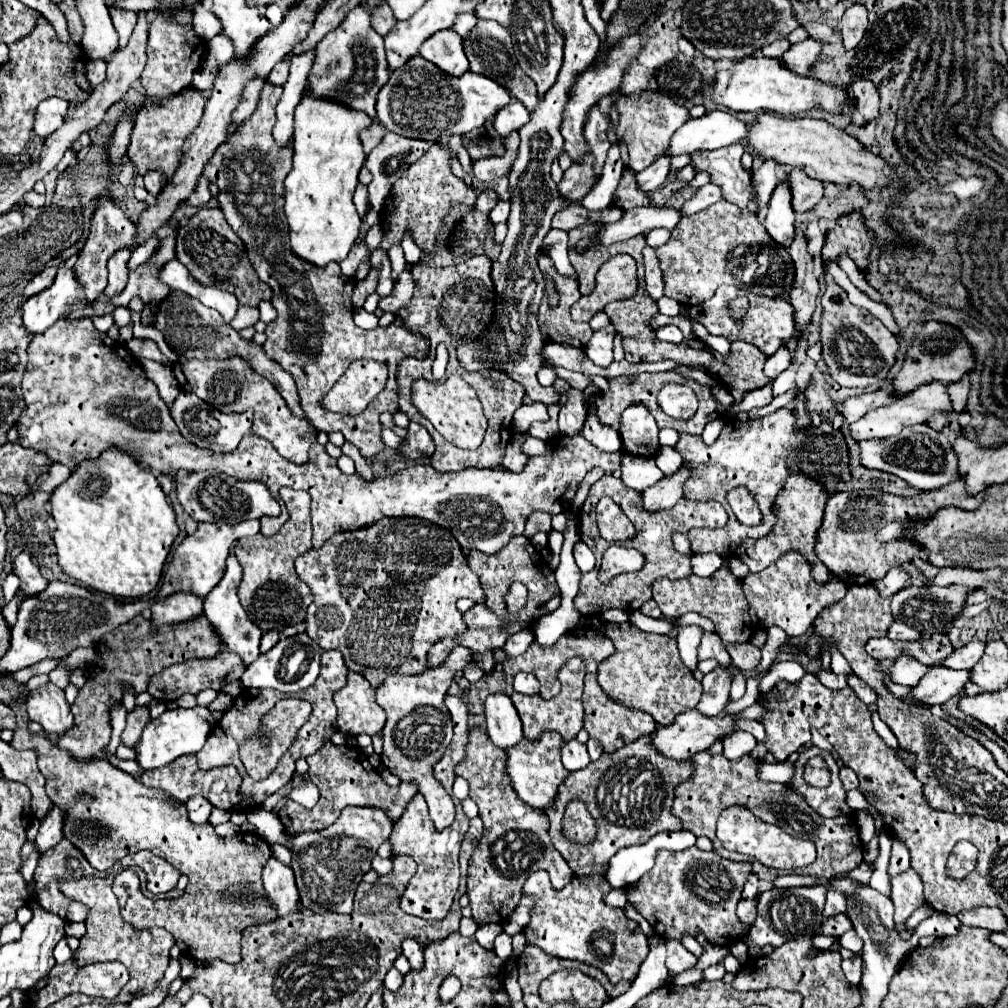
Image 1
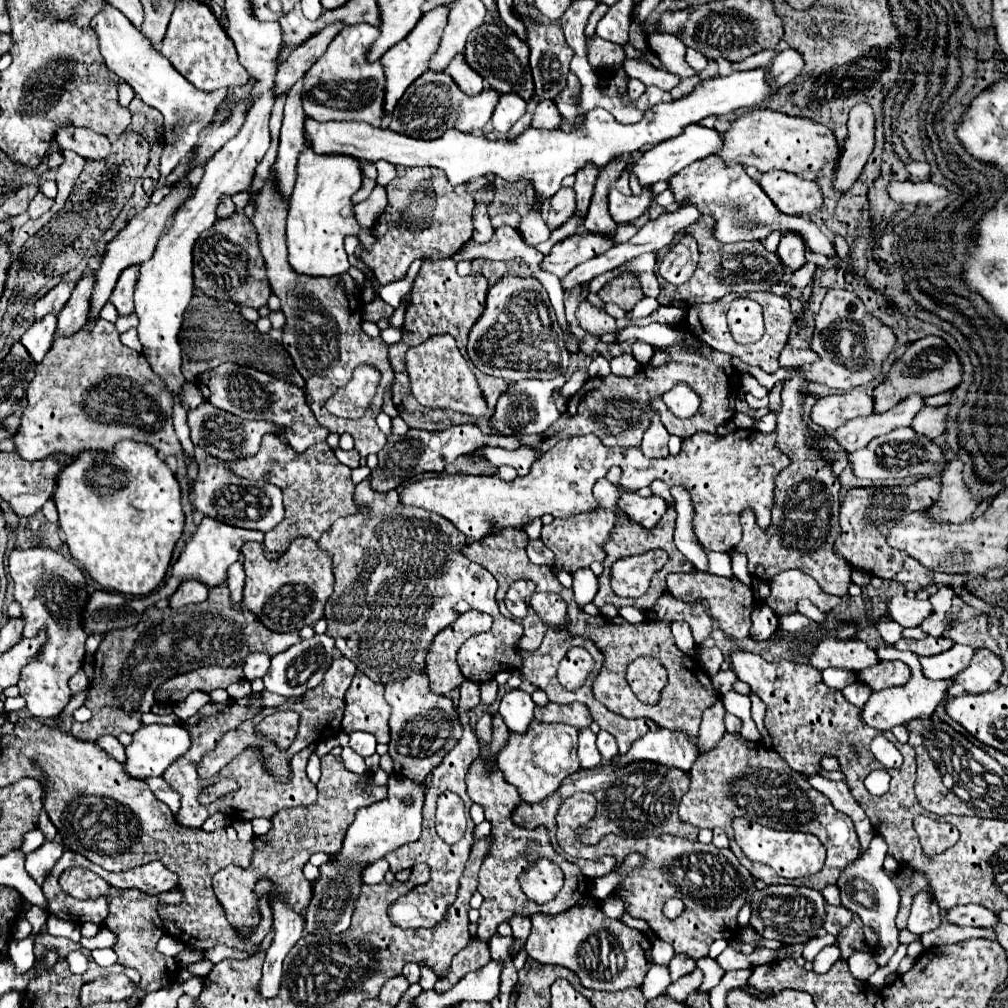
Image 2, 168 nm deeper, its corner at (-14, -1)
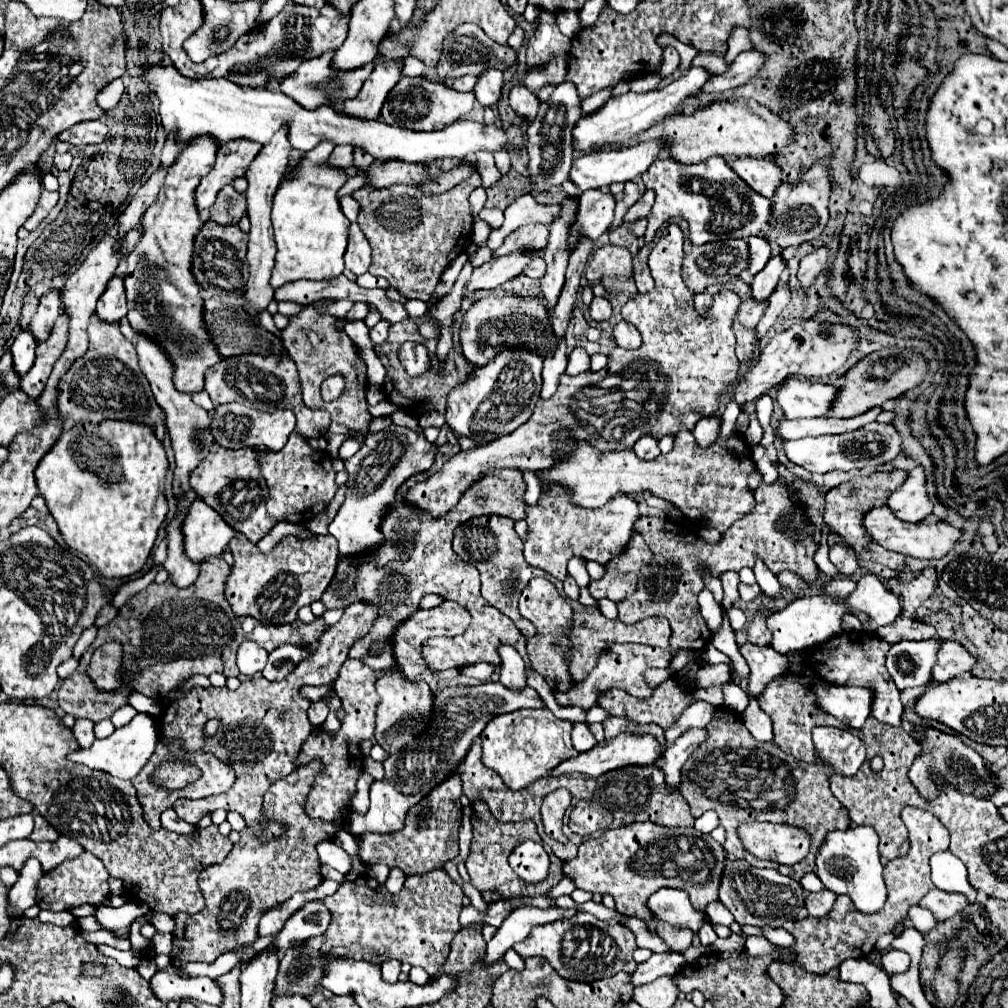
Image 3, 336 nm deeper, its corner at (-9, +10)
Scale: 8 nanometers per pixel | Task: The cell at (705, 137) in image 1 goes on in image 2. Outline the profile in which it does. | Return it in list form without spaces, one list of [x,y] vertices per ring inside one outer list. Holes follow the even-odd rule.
[[[698,123],[686,127],[680,135],[676,135],[674,139],[666,139],[654,147],[650,147],[644,157],[636,159],[636,165],[634,165],[634,173],[638,175],[640,179],[640,185],[642,183],[656,183],[660,179],[670,179],[672,175],[676,175],[678,171],[682,171],[686,165],[698,161],[698,159],[704,159],[706,155],[712,155],[712,153],[718,153],[720,149],[724,147],[724,141],[722,141],[722,133],[718,129],[708,129],[708,127],[702,127]]]

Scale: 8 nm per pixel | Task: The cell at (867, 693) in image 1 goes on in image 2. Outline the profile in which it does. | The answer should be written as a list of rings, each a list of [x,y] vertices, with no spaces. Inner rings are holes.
[[[854,681],[852,685],[848,685],[848,687],[842,691],[842,695],[844,695],[852,705],[856,705],[856,707],[866,705],[866,701],[870,699],[872,693],[874,693],[874,689],[870,689],[870,685],[866,685],[866,683],[862,683],[862,681]]]

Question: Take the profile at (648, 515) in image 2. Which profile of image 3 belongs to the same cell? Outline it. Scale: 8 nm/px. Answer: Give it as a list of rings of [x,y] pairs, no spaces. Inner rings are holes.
[[[559,484],[543,486],[541,496],[535,506],[525,508],[525,522],[527,522],[527,540],[523,542],[523,556],[529,566],[541,568],[557,580],[565,580],[567,576],[567,562],[573,556],[583,560],[593,560],[605,566],[613,556],[619,556],[633,530],[633,522],[639,516],[637,502],[631,496],[613,496],[609,504],[599,508],[583,508],[571,502],[571,496]]]

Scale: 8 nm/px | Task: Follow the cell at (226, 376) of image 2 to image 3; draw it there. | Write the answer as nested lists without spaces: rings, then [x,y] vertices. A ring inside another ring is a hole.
[[[283,352],[273,356],[257,356],[257,354],[243,354],[243,356],[231,356],[223,358],[217,366],[209,368],[205,376],[205,390],[217,404],[227,402],[241,402],[249,408],[261,410],[261,412],[275,412],[281,408],[287,408],[297,418],[297,434],[305,438],[319,438],[325,436],[331,424],[327,410],[313,410],[307,408],[301,398],[301,384],[299,374],[295,368],[295,362]]]

